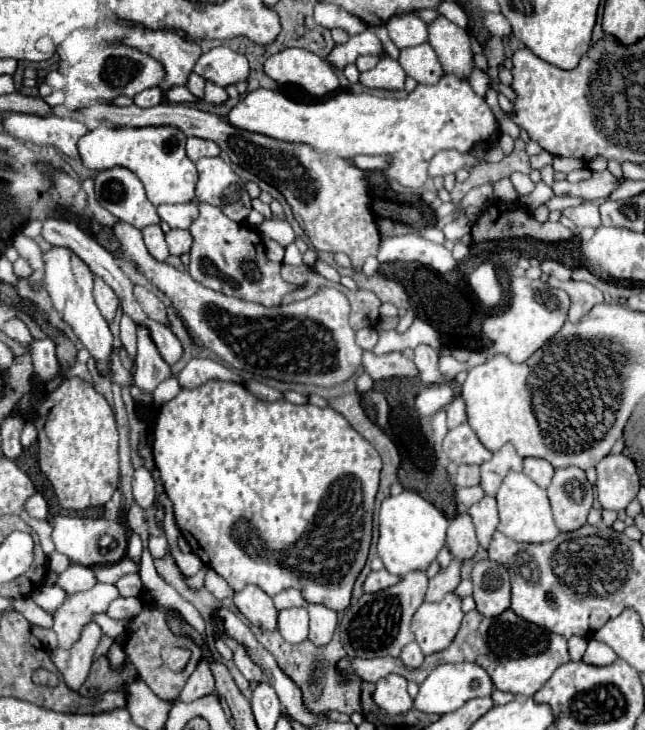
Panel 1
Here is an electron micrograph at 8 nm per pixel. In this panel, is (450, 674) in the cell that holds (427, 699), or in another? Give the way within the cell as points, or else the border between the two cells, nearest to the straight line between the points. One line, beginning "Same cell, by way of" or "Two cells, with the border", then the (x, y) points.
Same cell, by way of (441, 691)

